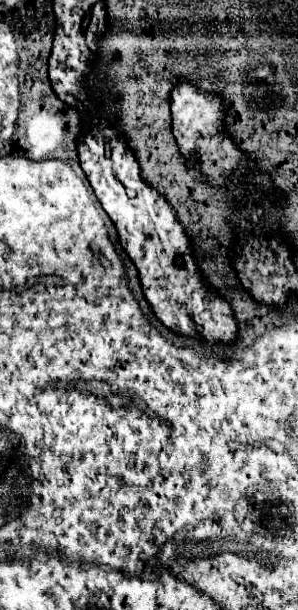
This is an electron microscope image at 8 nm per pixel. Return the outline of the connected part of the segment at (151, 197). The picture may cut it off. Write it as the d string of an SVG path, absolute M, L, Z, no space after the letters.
M86 131L84 139L80 139L80 143L78 143L78 155L80 155L80 165L100 201L100 205L104 207L104 211L116 225L120 245L124 247L124 251L128 253L128 257L132 259L132 263L136 265L136 269L140 273L142 291L144 291L146 301L150 303L152 313L172 333L192 337L192 339L202 339L202 341L208 341L208 343L220 345L220 347L232 345L238 339L238 321L234 319L234 311L230 309L228 301L224 301L216 293L208 291L208 287L204 287L204 283L200 283L200 275L196 275L196 261L192 259L192 247L190 247L190 239L188 239L186 231L178 223L178 219L172 211L172 205L164 197L160 197L158 191L152 191L152 187L148 187L142 181L140 167L136 163L134 155L124 147L124 139L120 135L116 135L116 131L92 131L92 135L88 135L88 131Z

